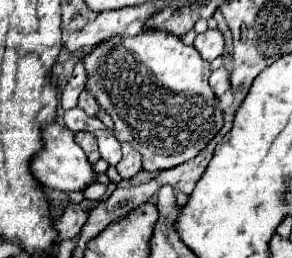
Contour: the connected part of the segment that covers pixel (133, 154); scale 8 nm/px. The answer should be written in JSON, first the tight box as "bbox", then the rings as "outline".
{"bbox":[117,143,143,179],"outline":[[[121,143],[121,151],[123,151],[123,159],[117,163],[117,171],[123,179],[133,177],[137,171],[141,171],[143,165],[143,157],[139,155],[139,151],[133,149],[131,143]]]}

